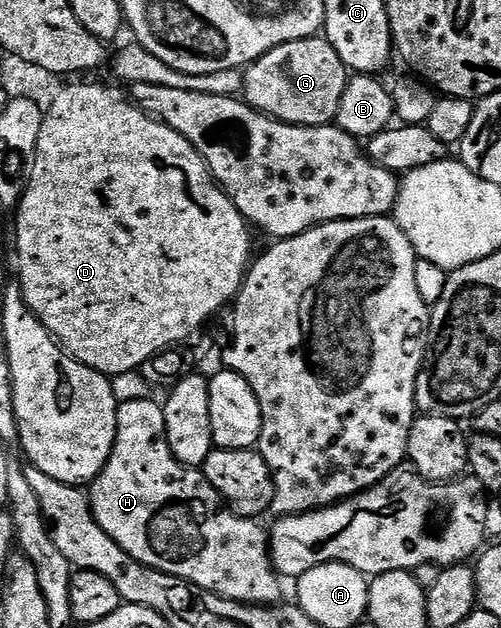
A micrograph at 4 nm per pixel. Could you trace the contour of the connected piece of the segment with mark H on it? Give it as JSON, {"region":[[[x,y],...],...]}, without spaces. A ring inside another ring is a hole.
{"region":[[[148,398],[120,404],[117,426],[119,433],[115,436],[111,457],[89,488],[91,512],[101,530],[105,530],[105,534],[109,534],[109,538],[113,538],[113,542],[117,542],[117,546],[125,549],[135,560],[166,576],[186,580],[204,592],[213,592],[239,604],[267,606],[278,601],[275,599],[279,596],[281,580],[271,563],[268,533],[259,522],[237,516],[230,510],[211,513],[195,509],[195,504],[216,503],[217,493],[200,469],[184,468],[177,458],[173,458],[165,438],[165,414],[160,401]]]}

